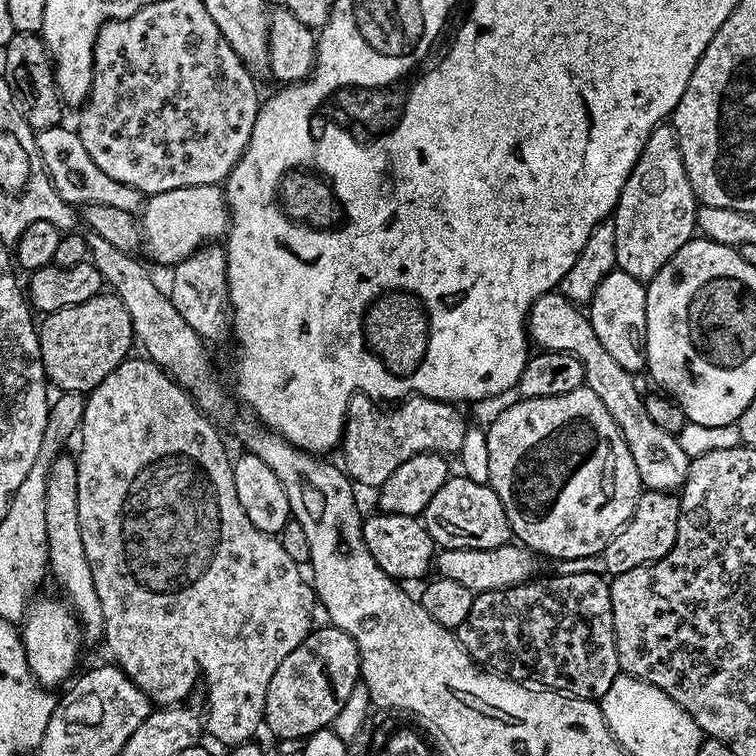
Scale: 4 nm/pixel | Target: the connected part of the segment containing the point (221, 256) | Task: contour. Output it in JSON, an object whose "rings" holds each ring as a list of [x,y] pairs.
{"rings":[[[219,243],[205,244],[194,254],[171,269],[172,288],[167,294],[174,302],[174,310],[186,318],[187,324],[206,342],[220,340],[230,332],[228,303],[228,253]]]}

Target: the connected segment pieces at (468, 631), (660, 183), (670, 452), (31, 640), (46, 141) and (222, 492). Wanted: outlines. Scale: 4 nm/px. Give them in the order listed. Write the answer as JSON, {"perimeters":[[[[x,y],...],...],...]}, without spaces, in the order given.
{"perimeters":[[[[560,572],[555,575],[541,575],[518,586],[475,593],[466,622],[454,629],[456,640],[477,664],[487,666],[509,680],[531,682],[554,692],[599,701],[620,672],[609,581],[604,576],[589,572]]],[[[671,123],[659,124],[646,138],[642,154],[622,186],[622,194],[610,222],[614,226],[614,254],[616,268],[645,282],[652,280],[693,239],[697,231],[698,201],[686,178],[682,150]]],[[[553,290],[539,296],[532,303],[526,327],[531,343],[537,349],[569,352],[582,362],[584,383],[590,390],[594,390],[594,394],[598,394],[598,398],[602,398],[602,406],[610,410],[610,418],[614,418],[614,422],[620,427],[630,456],[634,458],[634,466],[638,466],[641,485],[649,492],[675,493],[683,489],[688,478],[689,456],[682,450],[673,433],[662,430],[662,426],[658,426],[658,422],[650,418],[645,397],[640,397],[640,392],[636,389],[637,377],[614,362],[614,357],[606,351],[606,346],[598,342],[598,334],[594,334],[594,326],[588,321],[587,315],[567,300],[563,292]]],[[[44,596],[41,600],[33,599],[22,621],[22,639],[26,662],[30,666],[32,677],[39,684],[60,684],[68,675],[71,677],[77,671],[76,659],[80,656],[80,644],[82,645],[80,624],[63,599],[55,600],[52,596]]],[[[64,127],[42,128],[36,132],[38,154],[61,198],[73,206],[101,204],[102,206],[114,206],[117,210],[126,210],[133,214],[139,213],[142,208],[140,191],[134,186],[126,186],[126,182],[114,182],[110,174],[98,170],[94,158],[86,154],[86,146],[82,146],[79,131],[72,129],[71,132],[70,129]]],[[[129,358],[124,360],[117,366],[112,373],[103,380],[103,382],[87,393],[84,416],[81,419],[78,431],[78,441],[80,440],[80,452],[75,453],[76,469],[78,470],[78,530],[82,530],[82,546],[86,549],[86,562],[90,562],[90,574],[94,574],[94,590],[98,590],[98,602],[102,602],[102,618],[104,619],[104,638],[103,643],[108,644],[108,648],[112,651],[111,659],[115,661],[120,669],[123,670],[145,694],[149,701],[156,706],[180,706],[185,703],[184,700],[192,692],[192,687],[200,680],[200,675],[204,675],[204,688],[208,691],[208,716],[206,712],[206,732],[213,736],[220,744],[228,744],[227,746],[235,746],[238,744],[247,744],[253,739],[252,736],[256,731],[261,731],[264,722],[264,711],[266,710],[266,690],[270,690],[270,678],[274,678],[274,670],[278,670],[278,666],[282,666],[286,654],[290,654],[290,650],[305,640],[309,632],[313,631],[312,611],[317,611],[318,601],[316,593],[309,581],[302,573],[301,565],[294,562],[294,558],[290,558],[290,554],[286,554],[286,550],[282,550],[279,539],[273,533],[258,530],[258,526],[254,526],[254,522],[250,522],[250,518],[246,518],[246,510],[242,510],[242,502],[238,502],[238,490],[234,490],[234,474],[232,473],[233,461],[228,460],[228,452],[224,449],[224,444],[220,441],[217,425],[209,420],[203,412],[196,406],[195,400],[164,371],[159,368],[153,360],[147,358]]]]}

